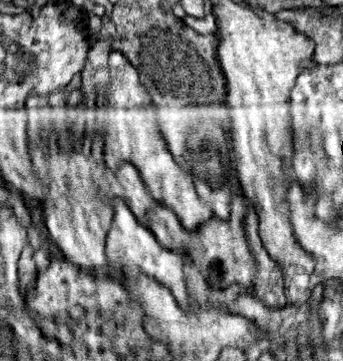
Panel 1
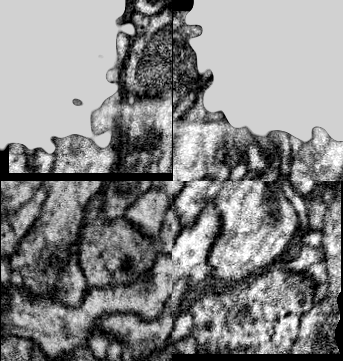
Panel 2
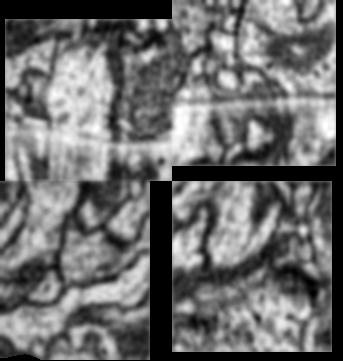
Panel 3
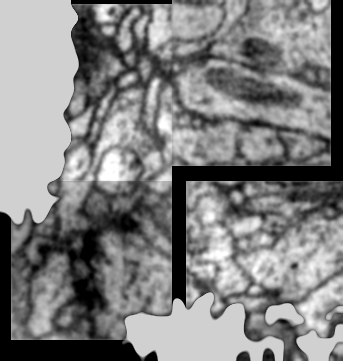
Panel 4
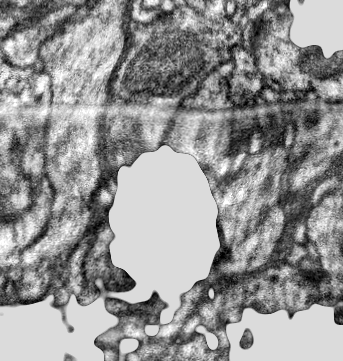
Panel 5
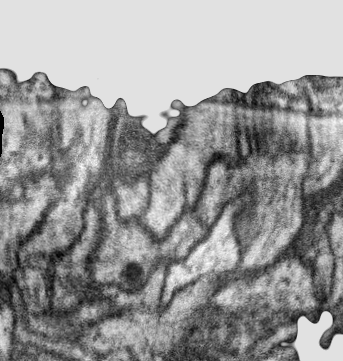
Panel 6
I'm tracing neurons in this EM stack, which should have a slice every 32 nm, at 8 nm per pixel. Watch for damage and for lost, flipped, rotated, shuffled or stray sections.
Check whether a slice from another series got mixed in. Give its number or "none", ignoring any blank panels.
4

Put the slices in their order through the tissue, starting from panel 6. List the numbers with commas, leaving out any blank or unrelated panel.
6, 1, 5, 2, 3

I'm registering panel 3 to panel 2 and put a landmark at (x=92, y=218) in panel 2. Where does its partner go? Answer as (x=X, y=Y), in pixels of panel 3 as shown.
(x=75, y=227)

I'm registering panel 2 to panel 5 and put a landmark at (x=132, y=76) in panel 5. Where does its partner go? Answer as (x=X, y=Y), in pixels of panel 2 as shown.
(x=145, y=68)

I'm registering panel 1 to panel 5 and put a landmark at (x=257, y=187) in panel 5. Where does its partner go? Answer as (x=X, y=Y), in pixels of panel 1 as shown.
(x=78, y=186)

